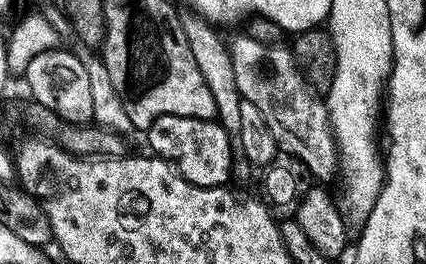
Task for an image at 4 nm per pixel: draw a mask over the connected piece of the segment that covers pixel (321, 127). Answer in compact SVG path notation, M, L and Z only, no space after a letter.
M241 35L229 42L230 54L232 55L232 68L236 70L236 87L240 87L240 95L243 101L254 104L264 115L264 123L268 123L268 131L278 141L278 148L283 153L290 153L299 157L308 167L311 178L326 183L330 176L335 176L338 166L337 146L334 144L334 130L330 127L330 112L326 109L326 102L314 88L306 82L294 54L289 48L284 49L281 44L265 46L247 35Z

